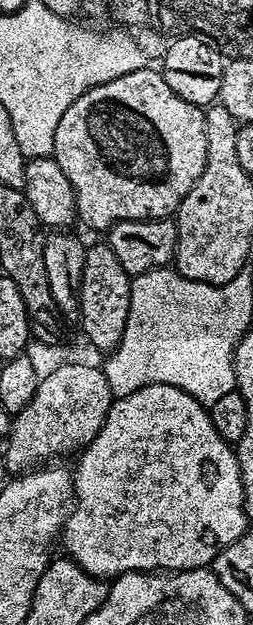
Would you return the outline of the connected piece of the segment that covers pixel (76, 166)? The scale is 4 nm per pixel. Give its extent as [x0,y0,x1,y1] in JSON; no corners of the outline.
[52,66,206,233]

